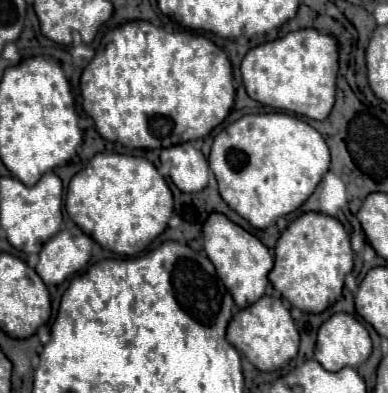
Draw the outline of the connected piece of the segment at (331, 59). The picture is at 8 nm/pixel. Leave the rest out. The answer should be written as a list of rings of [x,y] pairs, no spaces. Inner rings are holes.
[[[299,29],[251,49],[241,63],[241,73],[245,91],[251,99],[273,109],[321,121],[331,113],[335,103],[337,41],[315,29]]]

